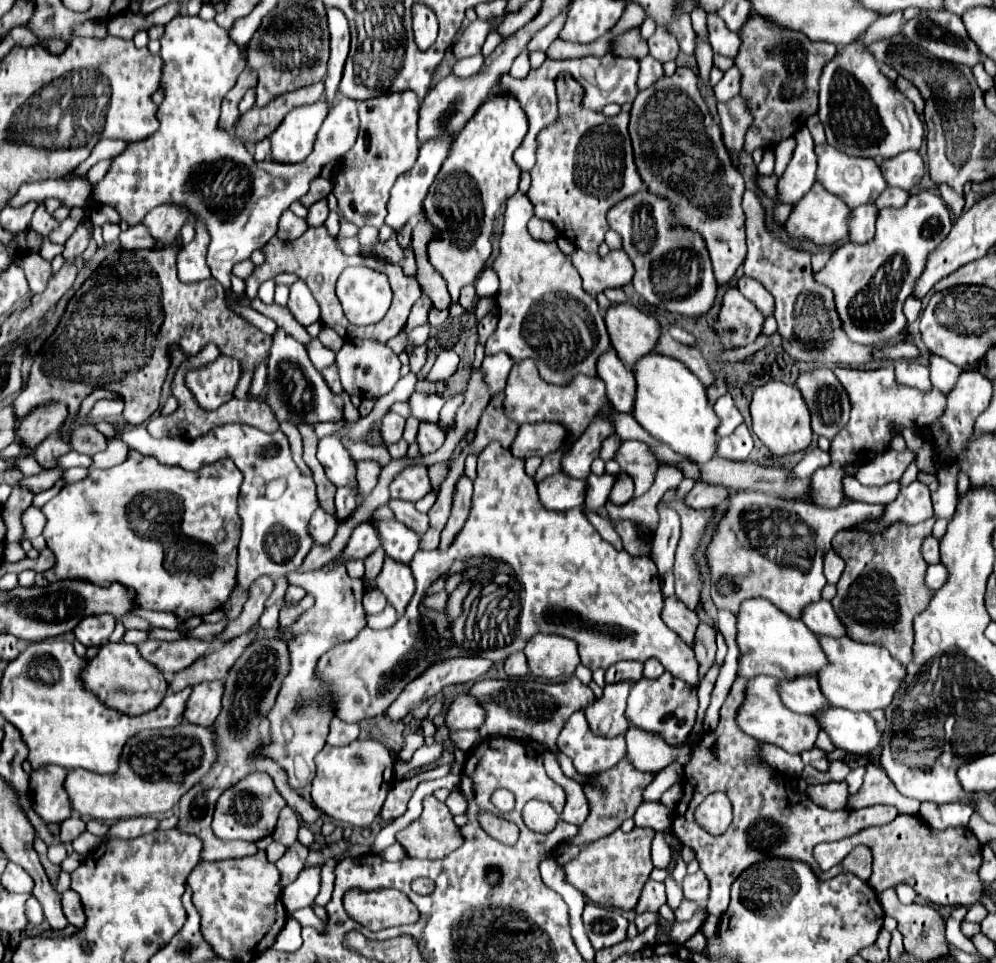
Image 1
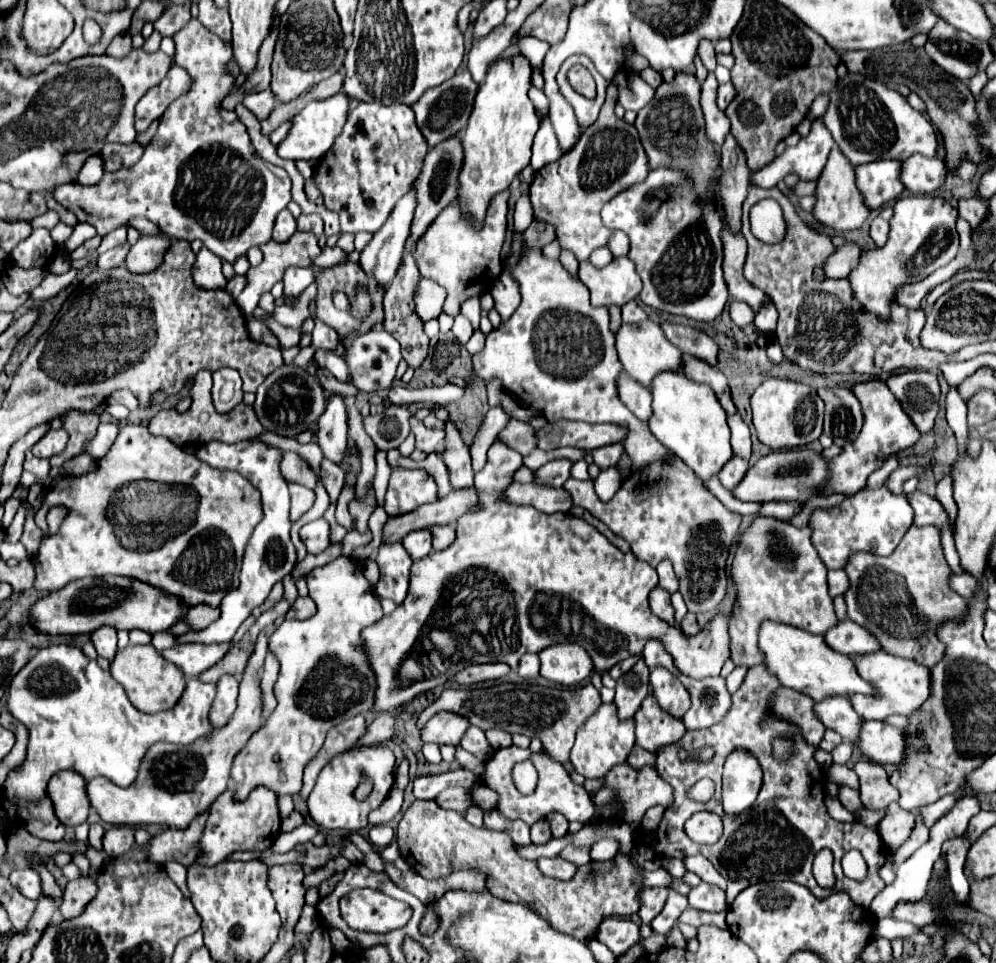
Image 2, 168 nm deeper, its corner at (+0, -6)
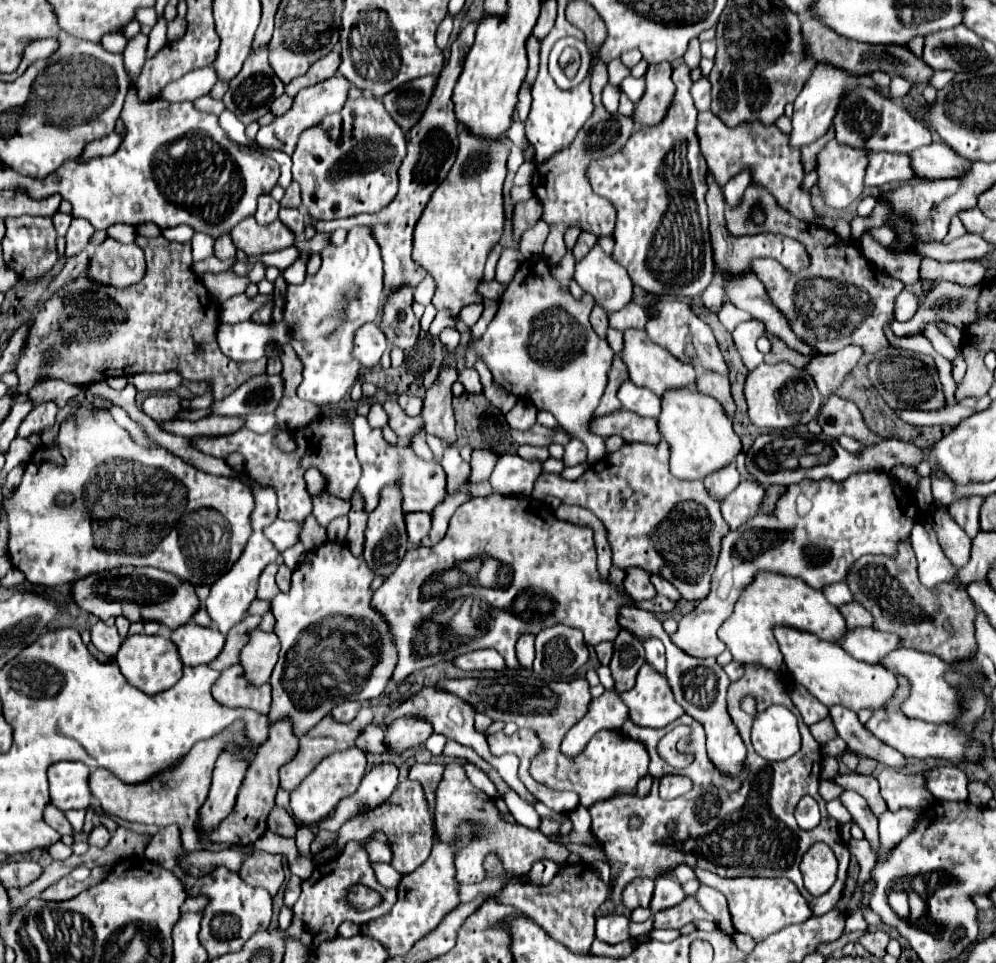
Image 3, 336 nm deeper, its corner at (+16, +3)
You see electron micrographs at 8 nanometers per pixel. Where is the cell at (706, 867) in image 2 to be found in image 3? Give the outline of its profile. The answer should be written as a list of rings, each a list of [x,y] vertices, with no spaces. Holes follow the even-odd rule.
[[[693,868],[700,883],[706,883],[718,889],[728,899],[728,909],[732,917],[732,925],[738,933],[750,935],[756,943],[764,941],[768,935],[788,927],[800,925],[804,919],[812,917],[812,909],[808,901],[798,893],[796,885],[790,879],[764,879],[764,877],[736,877],[736,879],[720,879],[718,875],[701,868]]]

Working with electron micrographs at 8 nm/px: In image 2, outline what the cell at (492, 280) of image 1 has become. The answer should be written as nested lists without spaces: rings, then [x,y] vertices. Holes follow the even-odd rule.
[[[472,296],[470,300],[466,300],[462,304],[462,310],[460,310],[472,322],[474,330],[478,330],[478,322],[480,322],[480,302],[478,302],[478,298],[480,296]]]

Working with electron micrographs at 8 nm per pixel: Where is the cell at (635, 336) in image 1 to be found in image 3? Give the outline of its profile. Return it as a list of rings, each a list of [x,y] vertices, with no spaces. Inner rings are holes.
[[[642,329],[624,331],[624,347],[622,347],[620,359],[624,359],[624,363],[628,367],[630,381],[638,387],[650,389],[656,395],[662,395],[670,387],[692,387],[696,381],[696,371],[690,365],[680,363],[680,359],[676,359],[670,351],[664,351],[664,347],[652,343],[648,339],[646,331],[642,331]]]

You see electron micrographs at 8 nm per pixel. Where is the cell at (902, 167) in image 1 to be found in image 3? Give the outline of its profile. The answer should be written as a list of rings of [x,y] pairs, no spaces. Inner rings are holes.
[[[930,143],[928,147],[920,147],[910,153],[912,157],[912,171],[916,171],[916,177],[922,179],[946,179],[962,175],[970,161],[954,153],[944,143]]]

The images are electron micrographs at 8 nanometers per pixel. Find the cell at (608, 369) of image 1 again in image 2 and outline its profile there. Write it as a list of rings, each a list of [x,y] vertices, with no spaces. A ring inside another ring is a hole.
[[[626,374],[620,376],[620,400],[624,406],[642,422],[648,422],[652,416],[652,392],[636,384],[636,380],[628,378]]]

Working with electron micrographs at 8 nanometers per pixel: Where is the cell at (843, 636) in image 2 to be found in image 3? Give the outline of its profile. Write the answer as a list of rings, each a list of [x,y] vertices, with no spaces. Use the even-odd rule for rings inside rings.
[[[854,627],[848,629],[848,635],[836,643],[844,647],[852,657],[866,661],[866,663],[878,663],[886,653],[892,649],[898,649],[898,637],[890,633],[872,631],[870,627]]]

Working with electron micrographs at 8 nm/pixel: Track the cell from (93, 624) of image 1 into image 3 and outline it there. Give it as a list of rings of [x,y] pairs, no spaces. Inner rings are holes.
[[[98,621],[92,629],[90,629],[90,637],[92,637],[92,643],[98,651],[114,657],[116,651],[120,649],[122,645],[122,637],[118,635],[116,627],[108,627],[106,623]]]

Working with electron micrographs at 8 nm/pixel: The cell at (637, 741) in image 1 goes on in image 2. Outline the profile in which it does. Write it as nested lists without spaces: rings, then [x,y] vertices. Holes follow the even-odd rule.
[[[652,694],[646,696],[634,720],[636,720],[636,744],[644,746],[650,752],[656,752],[660,744],[680,740],[686,732],[684,722],[662,710]]]

